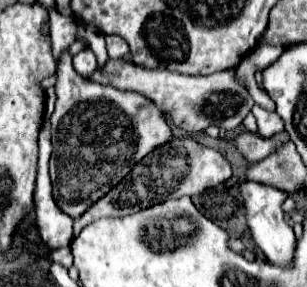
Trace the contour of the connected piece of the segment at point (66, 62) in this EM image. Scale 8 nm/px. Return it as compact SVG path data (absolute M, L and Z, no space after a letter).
M68 49L60 55L60 63L56 69L56 107L50 117L52 123L52 157L50 157L50 177L54 185L54 201L62 211L72 217L82 215L90 203L96 203L106 191L118 185L132 167L142 161L154 149L172 141L170 125L166 123L162 111L150 103L144 95L134 95L132 91L114 91L112 87L102 87L100 83L88 81L80 77L72 67L72 55Z

